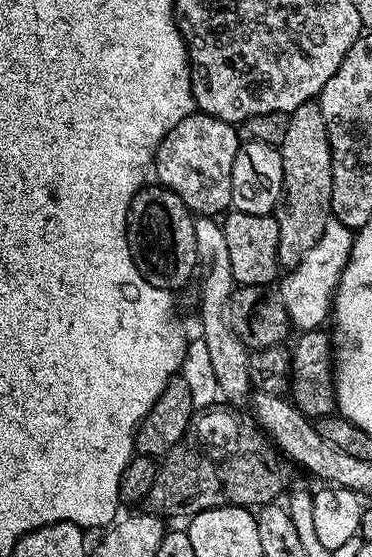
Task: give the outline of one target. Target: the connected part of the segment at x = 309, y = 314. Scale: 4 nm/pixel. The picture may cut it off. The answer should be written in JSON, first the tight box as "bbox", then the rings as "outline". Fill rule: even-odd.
{"bbox":[280,219,355,333],"outline":[[[330,219],[328,226],[324,226],[324,234],[320,234],[320,242],[316,242],[316,246],[300,258],[298,265],[281,277],[280,295],[288,310],[290,323],[299,333],[322,328],[325,320],[327,323],[332,312],[334,291],[338,288],[346,263],[350,261],[350,251],[354,249],[354,237],[355,233],[348,226]]]}

